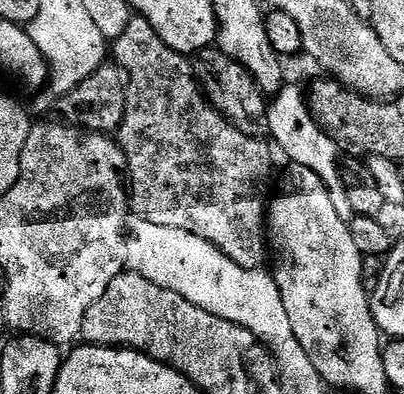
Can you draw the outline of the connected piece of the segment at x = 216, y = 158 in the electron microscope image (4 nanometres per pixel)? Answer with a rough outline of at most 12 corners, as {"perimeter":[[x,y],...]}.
{"perimeter":[[131,16],[116,140],[139,221],[268,257],[271,146]]}

